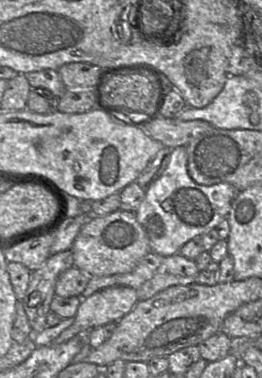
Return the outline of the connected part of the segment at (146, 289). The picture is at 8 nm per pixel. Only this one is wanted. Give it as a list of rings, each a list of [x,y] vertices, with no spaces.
[[[179,253],[171,256],[165,256],[152,278],[144,282],[138,289],[135,289],[138,300],[147,300],[170,286],[195,283],[199,272],[200,270],[197,268],[194,259],[187,259]]]

